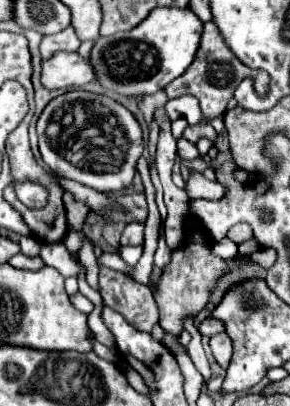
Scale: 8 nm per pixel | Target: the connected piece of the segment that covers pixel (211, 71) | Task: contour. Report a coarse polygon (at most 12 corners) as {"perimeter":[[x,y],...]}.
{"perimeter":[[213,22],[195,62],[165,92],[199,98],[205,116],[225,112],[243,66]]}

